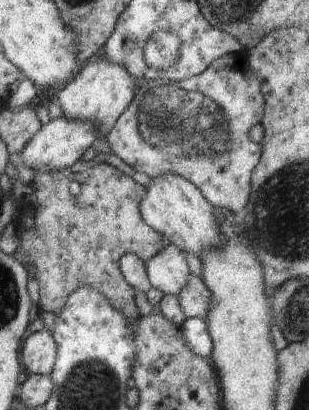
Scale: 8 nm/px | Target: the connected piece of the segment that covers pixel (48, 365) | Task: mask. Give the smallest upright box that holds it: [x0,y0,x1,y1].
[24,329,58,375]

